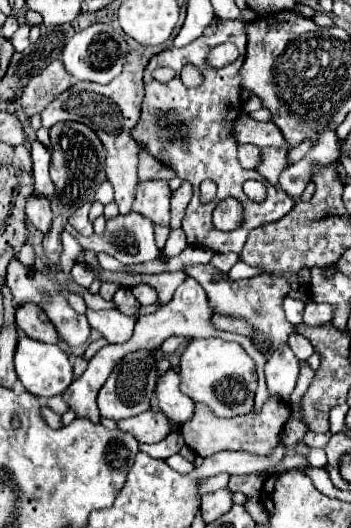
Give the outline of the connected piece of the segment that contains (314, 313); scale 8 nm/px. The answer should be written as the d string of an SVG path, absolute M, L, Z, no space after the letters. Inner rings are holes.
M309 301L303 313L303 323L309 327L319 327L319 325L327 325L333 321L333 309L327 303L315 303Z

